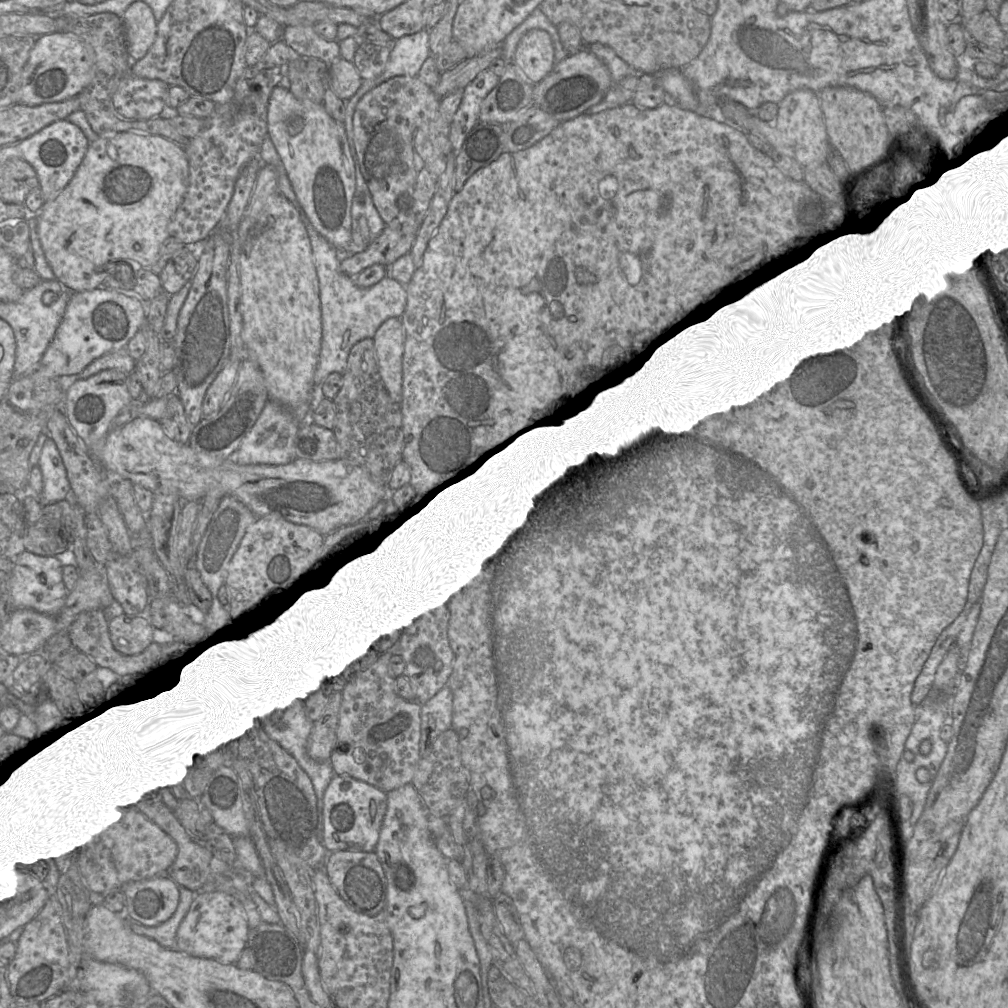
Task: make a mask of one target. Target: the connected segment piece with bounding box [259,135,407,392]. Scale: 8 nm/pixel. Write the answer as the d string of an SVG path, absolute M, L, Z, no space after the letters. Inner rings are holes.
M268 135L263 140L259 157L263 164L272 165L278 170L278 191L299 210L311 242L313 260L319 281L322 323L321 348L314 374L313 391L315 392L316 386L320 386L321 382L330 373L344 372L349 352L354 344L365 338L373 338L376 330L385 320L391 317L400 318L406 307L406 285L386 276L371 287L362 288L357 286L353 277L348 276L341 270L337 249L314 228L309 220L298 201L286 172L283 170L281 159Z

